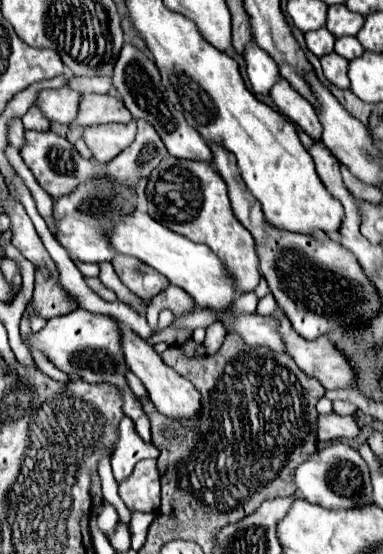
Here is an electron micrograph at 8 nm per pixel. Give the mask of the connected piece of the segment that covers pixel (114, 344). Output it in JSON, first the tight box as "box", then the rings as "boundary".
{"box":[30,308,150,442],"boundary":[[[78,308],[70,314],[48,320],[48,324],[38,334],[32,334],[30,342],[38,350],[42,350],[58,370],[70,376],[78,376],[86,382],[112,382],[122,392],[124,414],[134,420],[142,440],[150,442],[150,420],[142,410],[142,402],[134,396],[134,392],[128,386],[128,366],[122,354],[122,334],[118,322],[112,316],[94,314],[84,308]]]}

